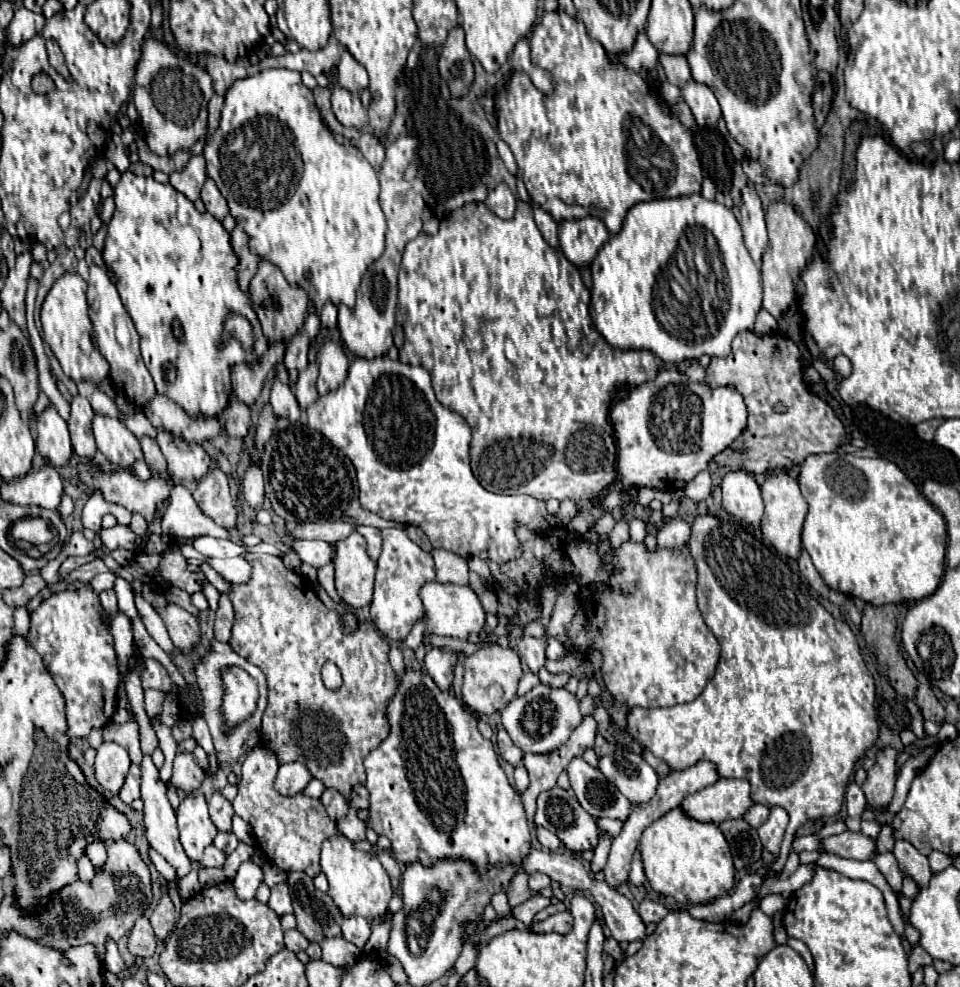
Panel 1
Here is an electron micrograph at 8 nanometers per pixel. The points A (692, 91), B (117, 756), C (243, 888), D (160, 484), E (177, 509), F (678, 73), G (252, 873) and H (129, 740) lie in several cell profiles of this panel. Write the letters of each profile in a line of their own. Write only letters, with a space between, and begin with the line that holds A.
A
B
C G
D
E
F
H

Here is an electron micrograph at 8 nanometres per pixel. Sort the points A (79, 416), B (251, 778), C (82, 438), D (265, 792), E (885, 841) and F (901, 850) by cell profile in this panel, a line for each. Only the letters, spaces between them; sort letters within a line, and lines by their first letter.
A C
B D
E
F

